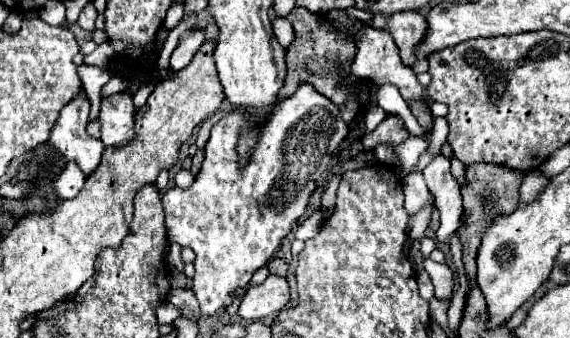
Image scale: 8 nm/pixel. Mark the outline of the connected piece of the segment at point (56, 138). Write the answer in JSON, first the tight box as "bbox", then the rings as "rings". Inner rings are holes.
{"bbox":[48,94,104,176],"rings":[[[86,94],[70,100],[50,130],[48,148],[58,152],[66,162],[76,162],[88,176],[92,174],[102,158],[104,144],[86,134],[90,114],[90,98]]]}

